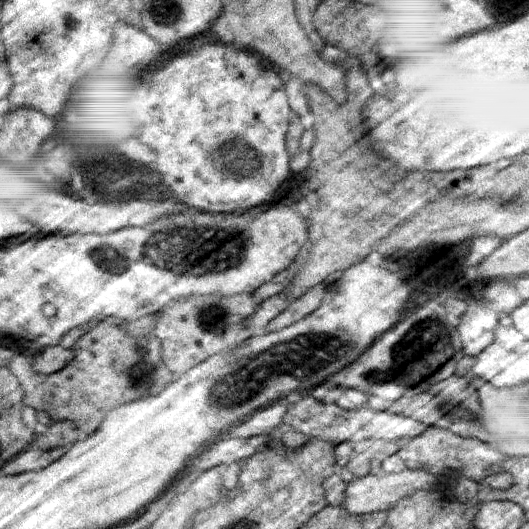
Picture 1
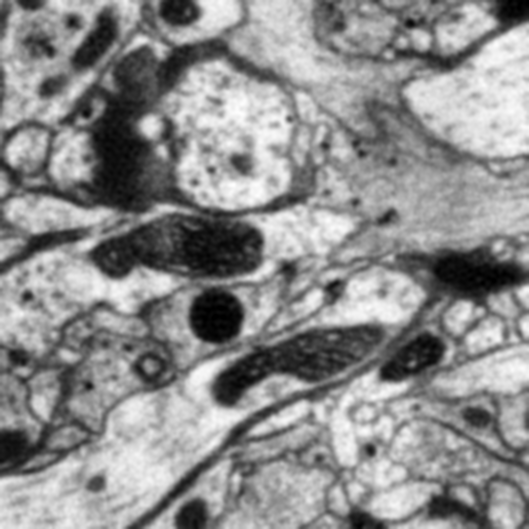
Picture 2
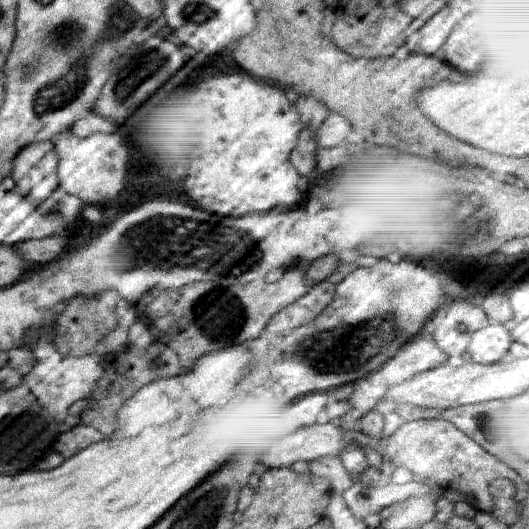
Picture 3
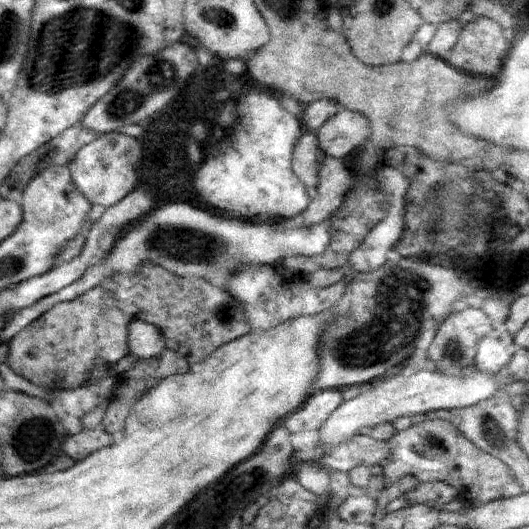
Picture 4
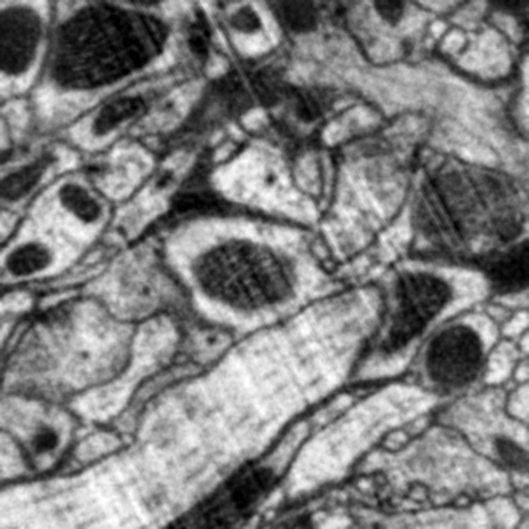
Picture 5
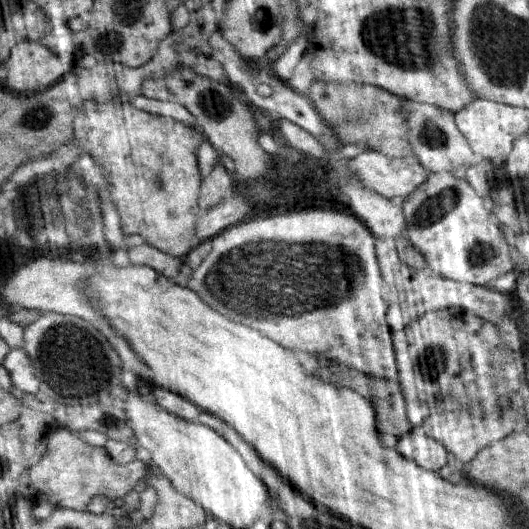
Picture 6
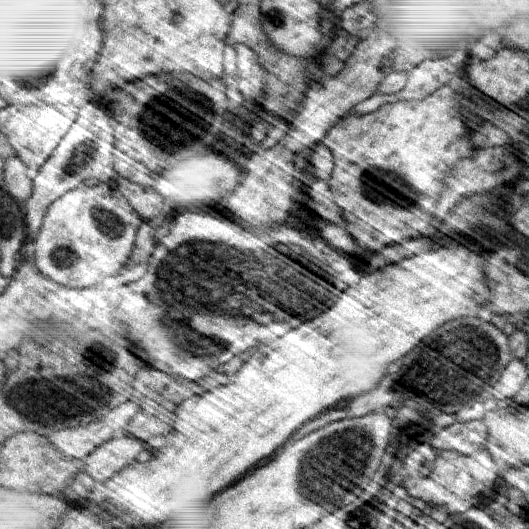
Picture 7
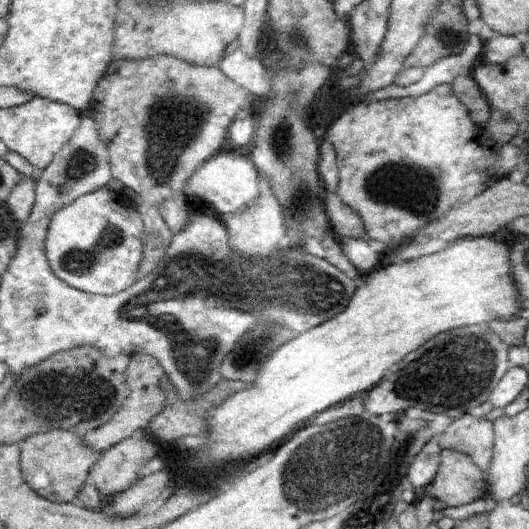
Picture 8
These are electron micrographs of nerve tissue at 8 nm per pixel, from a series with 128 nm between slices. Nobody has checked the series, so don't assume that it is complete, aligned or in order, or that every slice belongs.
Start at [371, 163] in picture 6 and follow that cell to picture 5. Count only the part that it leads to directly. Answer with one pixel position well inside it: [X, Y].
[117, 174]

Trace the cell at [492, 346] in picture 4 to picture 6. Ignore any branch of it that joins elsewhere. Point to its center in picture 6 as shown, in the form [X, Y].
[16, 365]

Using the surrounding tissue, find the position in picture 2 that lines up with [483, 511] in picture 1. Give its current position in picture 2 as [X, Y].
[483, 511]

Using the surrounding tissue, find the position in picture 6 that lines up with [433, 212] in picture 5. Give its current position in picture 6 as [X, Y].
[95, 212]

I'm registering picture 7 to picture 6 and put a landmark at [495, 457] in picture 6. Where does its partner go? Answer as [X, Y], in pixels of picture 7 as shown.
[33, 457]

